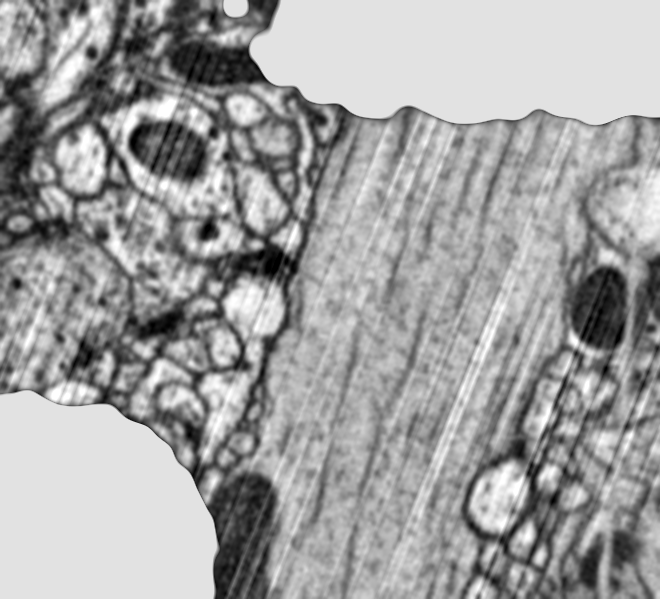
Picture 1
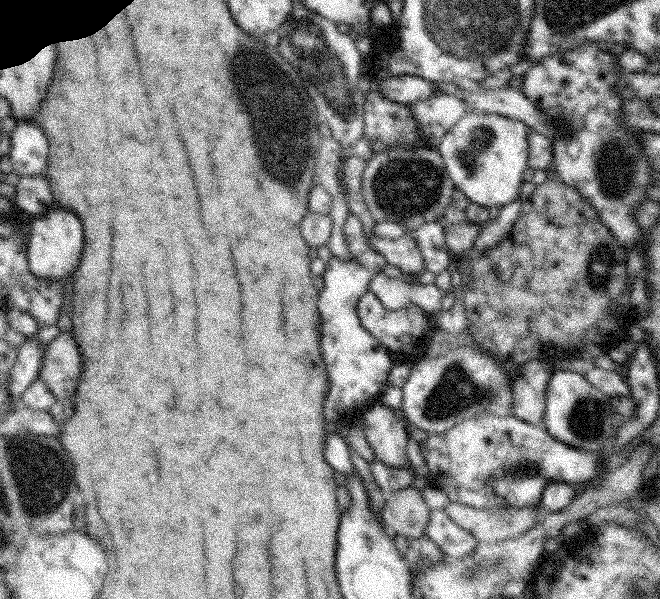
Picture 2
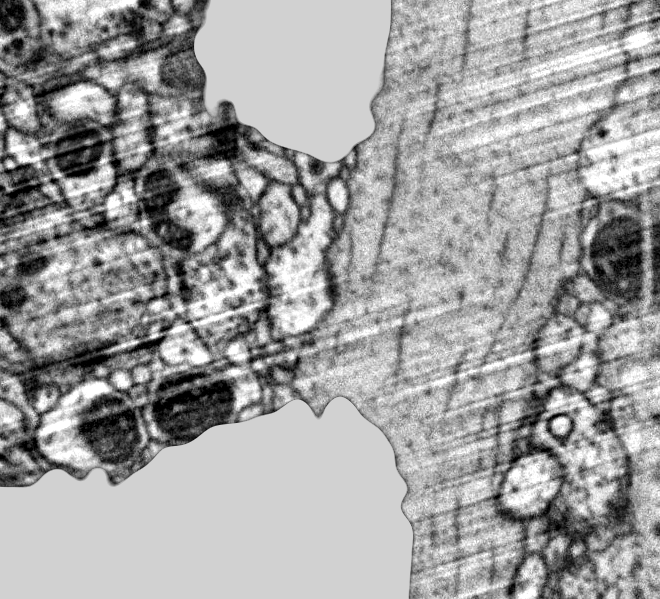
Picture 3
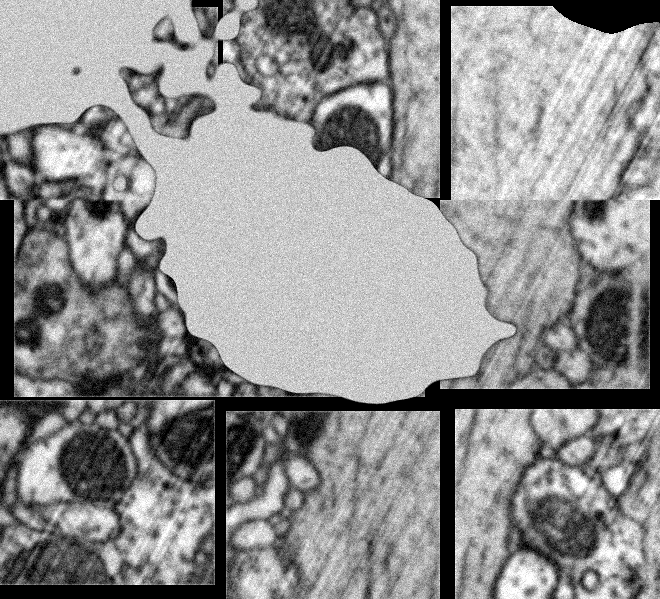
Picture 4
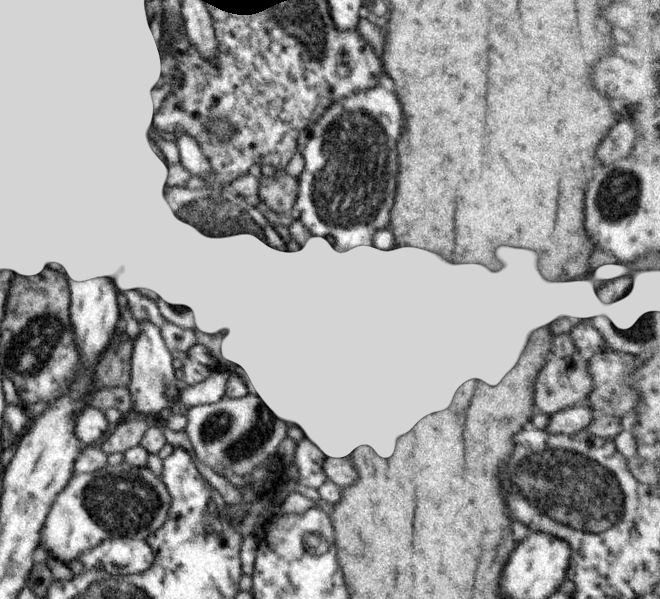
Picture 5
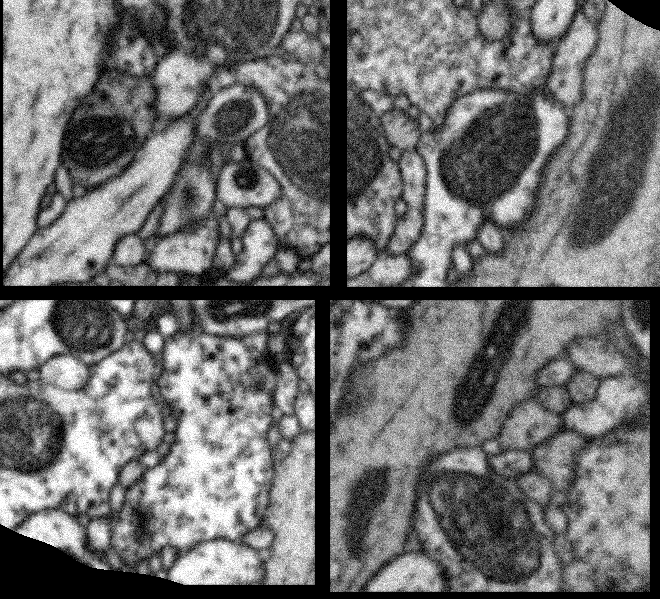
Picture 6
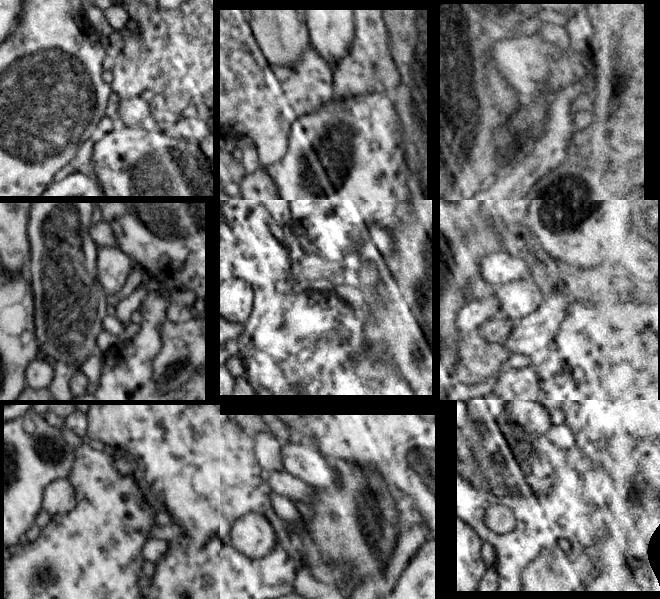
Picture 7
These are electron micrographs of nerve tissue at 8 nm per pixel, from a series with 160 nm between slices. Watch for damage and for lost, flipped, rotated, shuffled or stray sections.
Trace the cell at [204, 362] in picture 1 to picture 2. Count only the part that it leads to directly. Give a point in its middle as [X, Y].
[393, 294]

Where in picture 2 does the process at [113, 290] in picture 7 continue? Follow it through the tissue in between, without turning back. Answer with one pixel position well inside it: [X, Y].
[464, 382]

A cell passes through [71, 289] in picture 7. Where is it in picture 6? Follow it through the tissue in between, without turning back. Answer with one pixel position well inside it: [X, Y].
[235, 113]

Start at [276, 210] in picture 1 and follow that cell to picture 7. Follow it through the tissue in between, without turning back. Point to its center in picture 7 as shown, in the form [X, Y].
[234, 300]

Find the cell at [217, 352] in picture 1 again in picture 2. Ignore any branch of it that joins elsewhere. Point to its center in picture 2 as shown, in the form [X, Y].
[404, 331]

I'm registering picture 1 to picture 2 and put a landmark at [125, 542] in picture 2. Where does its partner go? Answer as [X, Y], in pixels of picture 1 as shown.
[544, 226]

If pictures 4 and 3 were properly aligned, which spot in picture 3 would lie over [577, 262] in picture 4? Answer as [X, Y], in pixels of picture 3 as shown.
[586, 209]

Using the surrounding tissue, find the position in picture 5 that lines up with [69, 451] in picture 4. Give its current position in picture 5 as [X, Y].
[101, 482]

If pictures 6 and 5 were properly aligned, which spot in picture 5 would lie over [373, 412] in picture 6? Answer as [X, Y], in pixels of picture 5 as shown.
[405, 447]

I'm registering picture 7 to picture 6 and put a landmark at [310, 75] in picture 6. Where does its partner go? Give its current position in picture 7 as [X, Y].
[139, 126]

